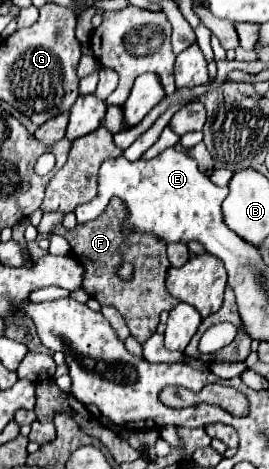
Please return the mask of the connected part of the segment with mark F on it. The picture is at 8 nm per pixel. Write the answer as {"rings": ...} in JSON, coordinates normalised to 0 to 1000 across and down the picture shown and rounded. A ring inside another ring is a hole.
{"rings":[[[413,424],[398,446],[346,471],[286,480],[279,488],[242,488],[227,475],[212,475],[190,497],[227,501],[264,522],[264,544],[309,565],[309,603],[301,616],[361,638],[375,650],[428,655],[472,684],[472,697],[487,714],[532,731],[546,727],[584,693],[599,663],[636,663],[665,642],[628,629],[613,616],[613,586],[628,574],[613,527],[621,518],[599,518],[584,501],[480,493],[465,497],[465,471],[472,471],[472,441],[450,433],[450,424]],[[480,557],[502,569],[502,591],[487,599],[435,595],[435,569]]]}

